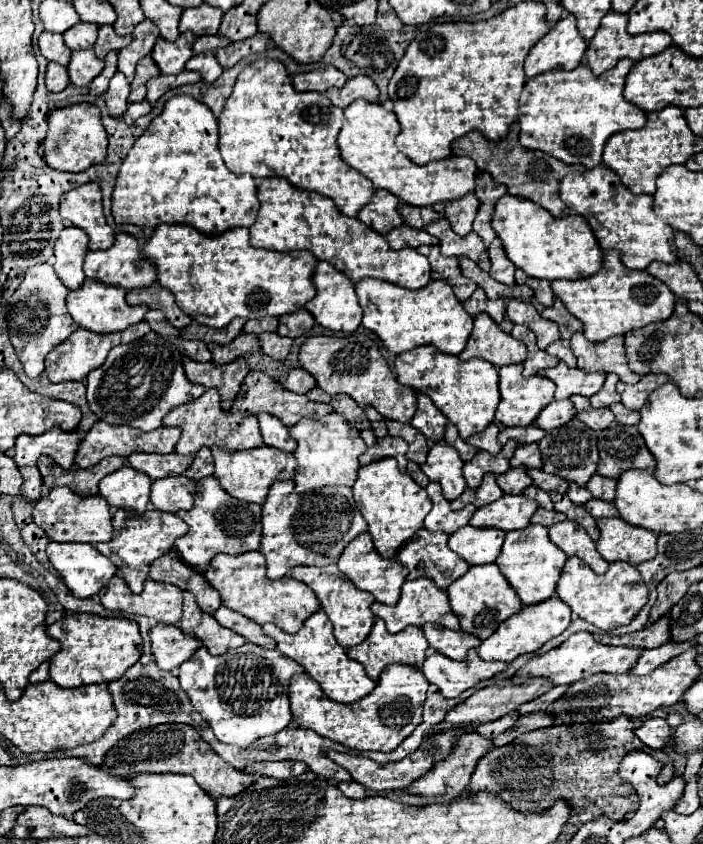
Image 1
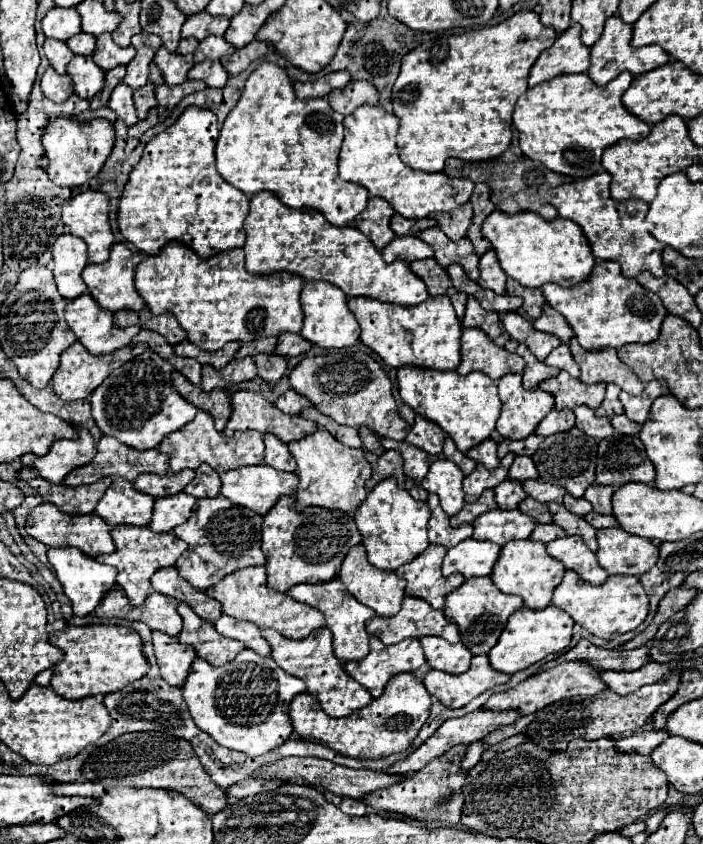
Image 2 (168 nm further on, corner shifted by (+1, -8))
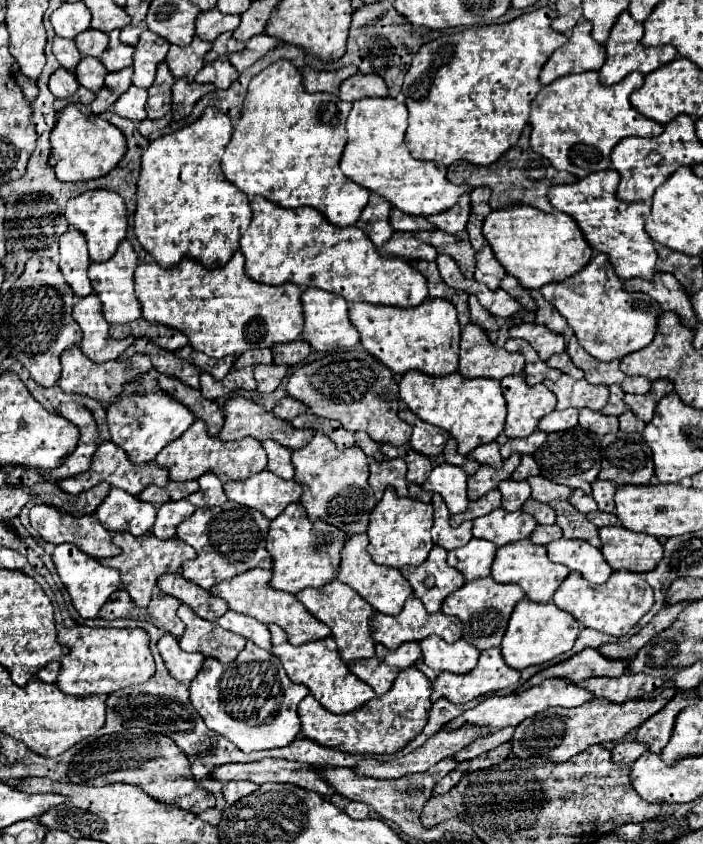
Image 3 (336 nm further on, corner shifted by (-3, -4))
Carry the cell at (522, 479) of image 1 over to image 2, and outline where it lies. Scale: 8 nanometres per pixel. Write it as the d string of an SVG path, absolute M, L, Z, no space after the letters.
M505 479L503 483L499 483L495 487L495 499L501 509L515 509L519 505L519 501L523 501L525 497L527 497L527 493L523 491L521 481Z

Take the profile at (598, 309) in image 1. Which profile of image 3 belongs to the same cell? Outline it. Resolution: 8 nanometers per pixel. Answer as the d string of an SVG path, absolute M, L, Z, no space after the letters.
M593 255L579 273L541 287L543 297L565 317L581 347L599 361L623 359L625 355L647 347L655 337L661 307L647 293L629 293L623 289L607 255Z

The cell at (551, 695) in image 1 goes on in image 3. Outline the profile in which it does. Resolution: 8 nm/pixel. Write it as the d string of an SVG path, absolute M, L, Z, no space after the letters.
M505 727L505 729L501 729L501 731L495 731L495 733L487 735L487 737L477 737L477 739L475 739L473 743L469 743L465 749L461 749L459 753L455 753L453 759L459 761L459 763L461 763L461 761L471 761L471 759L475 759L475 757L481 755L481 753L491 751L491 749L495 749L495 747L507 743L507 741L511 739L513 731L515 731L515 729Z

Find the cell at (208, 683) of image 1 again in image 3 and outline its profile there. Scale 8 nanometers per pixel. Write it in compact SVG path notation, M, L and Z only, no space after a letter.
M247 641L245 649L231 663L223 665L215 659L205 659L199 675L191 681L189 695L193 707L211 731L227 737L241 751L253 753L287 747L297 737L301 731L297 705L309 695L309 689L295 685L273 653Z

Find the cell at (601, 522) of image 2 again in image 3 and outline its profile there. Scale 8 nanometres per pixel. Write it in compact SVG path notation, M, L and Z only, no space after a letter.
M593 511L587 515L587 519L595 527L605 527L605 525L619 525L619 519L613 513L603 513L603 511Z

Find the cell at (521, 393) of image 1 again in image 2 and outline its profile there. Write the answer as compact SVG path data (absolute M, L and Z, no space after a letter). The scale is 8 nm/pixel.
M507 373L497 381L503 403L497 431L505 439L523 439L535 431L539 421L553 409L553 399L541 389L523 389L519 373Z

